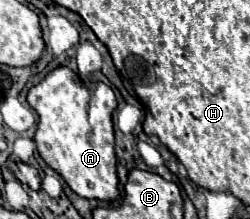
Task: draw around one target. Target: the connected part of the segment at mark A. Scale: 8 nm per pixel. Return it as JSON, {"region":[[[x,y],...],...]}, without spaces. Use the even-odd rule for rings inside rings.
{"region":[[[60,66],[30,88],[28,104],[38,112],[34,142],[40,158],[56,170],[78,196],[108,202],[118,200],[120,186],[112,128],[112,112],[116,108],[114,90],[104,82],[84,84],[70,68]]]}

